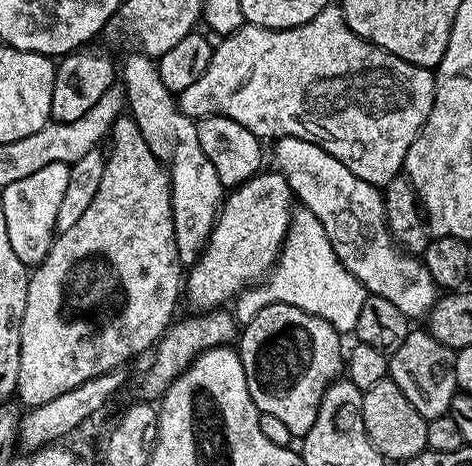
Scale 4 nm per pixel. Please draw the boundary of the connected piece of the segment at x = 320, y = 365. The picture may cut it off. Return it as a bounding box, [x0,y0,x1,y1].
[236,304,344,436]

